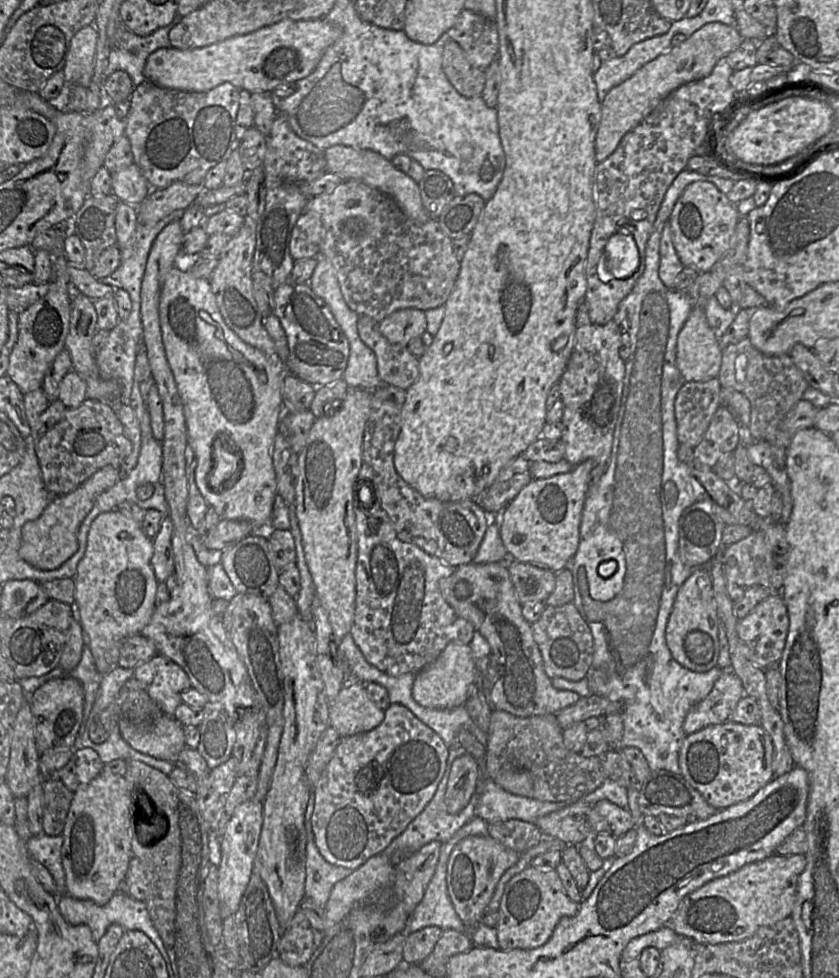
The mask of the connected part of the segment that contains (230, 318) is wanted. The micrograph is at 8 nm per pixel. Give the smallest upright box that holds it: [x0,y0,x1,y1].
[209,218,275,355]

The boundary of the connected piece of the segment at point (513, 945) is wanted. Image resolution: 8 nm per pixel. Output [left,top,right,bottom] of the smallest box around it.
[496,865,579,950]

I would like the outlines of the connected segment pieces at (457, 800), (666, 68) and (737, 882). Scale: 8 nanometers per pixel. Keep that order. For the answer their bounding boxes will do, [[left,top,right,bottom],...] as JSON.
[[444,752,480,814],[595,22,744,163],[668,854,806,945]]

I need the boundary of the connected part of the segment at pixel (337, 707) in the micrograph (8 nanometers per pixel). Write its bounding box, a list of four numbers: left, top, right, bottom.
[329,681,385,737]

